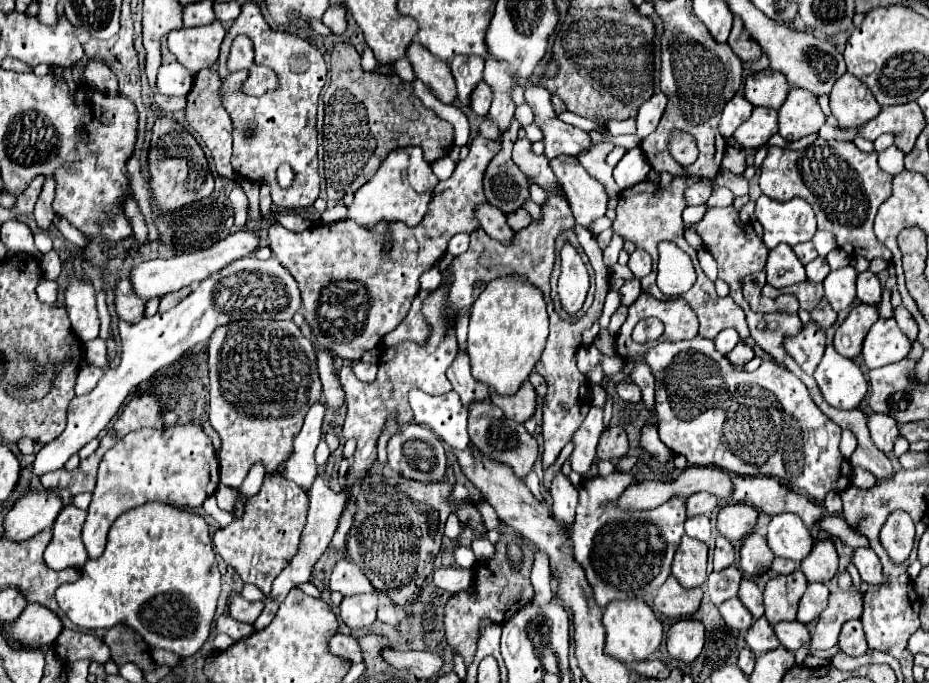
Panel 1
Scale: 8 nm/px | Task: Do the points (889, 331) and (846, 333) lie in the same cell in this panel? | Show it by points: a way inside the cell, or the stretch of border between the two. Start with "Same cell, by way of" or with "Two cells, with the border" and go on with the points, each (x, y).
Two cells, with the border (861, 354), (864, 339), (866, 338), (866, 335), (870, 332), (872, 325), (874, 325), (874, 323), (878, 321), (879, 317)

